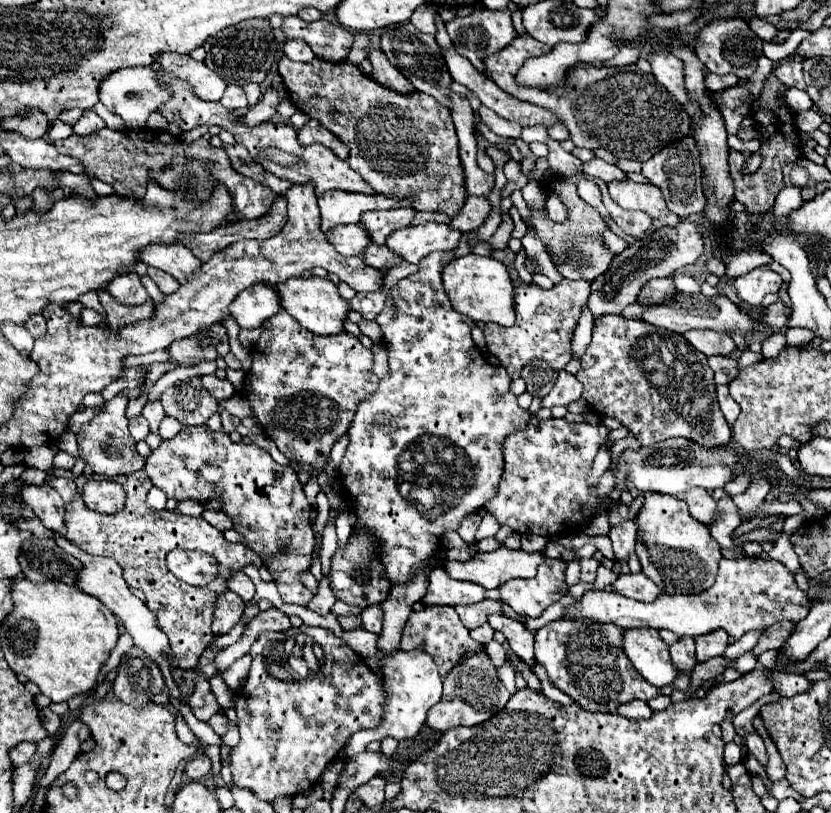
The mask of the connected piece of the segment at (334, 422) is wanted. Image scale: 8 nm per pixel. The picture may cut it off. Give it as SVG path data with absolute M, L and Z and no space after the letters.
M278 311L264 321L264 331L252 349L252 371L246 375L244 389L264 433L292 461L306 463L314 473L324 471L332 445L344 437L354 419L354 411L362 399L368 399L378 389L378 377L372 371L372 353L356 337L342 331L334 337L320 337L306 331L292 315Z

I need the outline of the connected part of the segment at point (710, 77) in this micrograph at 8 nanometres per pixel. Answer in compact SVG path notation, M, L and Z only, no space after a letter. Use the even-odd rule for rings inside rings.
M706 73L706 87L712 91L712 93L718 93L718 91L724 91L726 87L732 87L736 85L740 79L736 75L714 75L714 73Z

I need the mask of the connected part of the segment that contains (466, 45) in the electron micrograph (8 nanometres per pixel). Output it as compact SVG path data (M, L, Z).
M484 9L484 11L472 11L468 17L454 17L452 21L446 23L446 31L448 31L456 51L460 55L464 55L478 71L484 71L482 59L500 51L502 47L506 47L514 39L514 33L516 33L512 19L510 19L510 11L506 11L506 9L502 9L502 11Z

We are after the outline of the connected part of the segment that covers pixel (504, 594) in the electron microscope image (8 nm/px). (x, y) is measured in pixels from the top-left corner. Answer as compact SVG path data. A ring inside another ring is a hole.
M546 559L534 579L512 579L498 587L500 599L508 603L518 615L538 617L546 607L566 595L564 581L566 563L560 559Z

